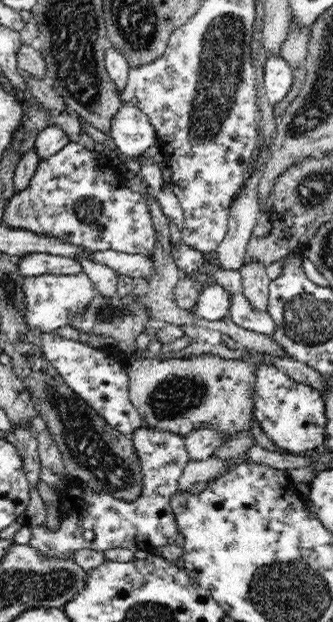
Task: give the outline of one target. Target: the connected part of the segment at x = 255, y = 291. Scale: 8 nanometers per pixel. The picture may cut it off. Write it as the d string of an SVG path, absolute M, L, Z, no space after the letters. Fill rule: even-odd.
M262 262L246 263L240 269L244 296L258 310L267 312L270 278Z

